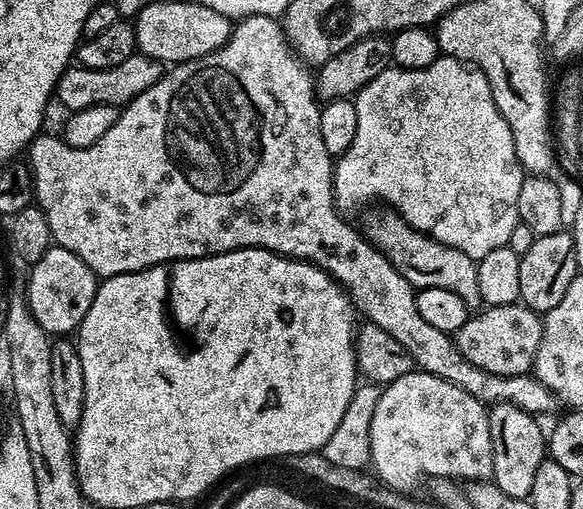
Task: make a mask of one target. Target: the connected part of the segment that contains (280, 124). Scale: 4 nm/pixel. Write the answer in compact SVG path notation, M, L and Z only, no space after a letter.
M247 16L240 19L230 29L229 39L217 49L214 54L208 54L202 58L196 58L190 62L178 62L172 68L166 69L162 73L160 80L151 84L147 92L135 96L118 113L115 124L111 124L111 129L95 140L87 148L71 148L65 144L64 137L48 132L42 132L29 143L27 147L27 165L29 171L33 173L33 196L35 205L42 210L47 218L47 225L54 243L79 256L87 268L91 268L98 279L104 280L111 276L120 274L130 274L146 270L152 266L164 266L171 262L182 262L184 258L210 258L213 254L222 254L232 250L246 250L247 248L259 248L269 250L273 254L282 254L288 258L298 258L304 262L315 264L323 268L337 283L349 294L353 300L354 307L368 321L374 322L387 336L395 336L399 344L407 348L407 352L412 356L418 371L439 376L475 396L479 401L492 404L495 402L510 402L523 412L534 416L549 414L556 406L559 406L558 397L548 390L534 377L532 373L520 374L519 376L499 376L495 372L483 372L483 368L477 368L459 352L456 341L450 335L439 332L439 328L431 328L423 316L419 316L419 307L415 305L417 290L401 273L387 260L383 252L379 252L361 233L356 225L344 222L339 213L336 201L333 196L333 167L335 165L334 155L327 152L323 144L323 135L319 133L319 116L321 106L315 89L315 74L312 69L302 59L297 57L296 50L293 49L288 38L285 37L284 25L278 19L267 16Z

